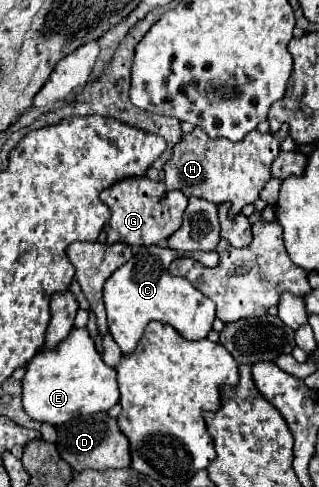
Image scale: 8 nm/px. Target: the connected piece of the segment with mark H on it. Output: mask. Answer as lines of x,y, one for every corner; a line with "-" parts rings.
195,127
191,133
185,133
177,147
173,147
173,157
165,163
165,185
167,191
179,189
187,197
195,195
207,199
215,205
229,201
231,215
239,215
247,203
259,199
261,189
271,179
271,163
279,155
281,139
273,133
251,131
241,141
233,143
229,139
209,139
205,131

